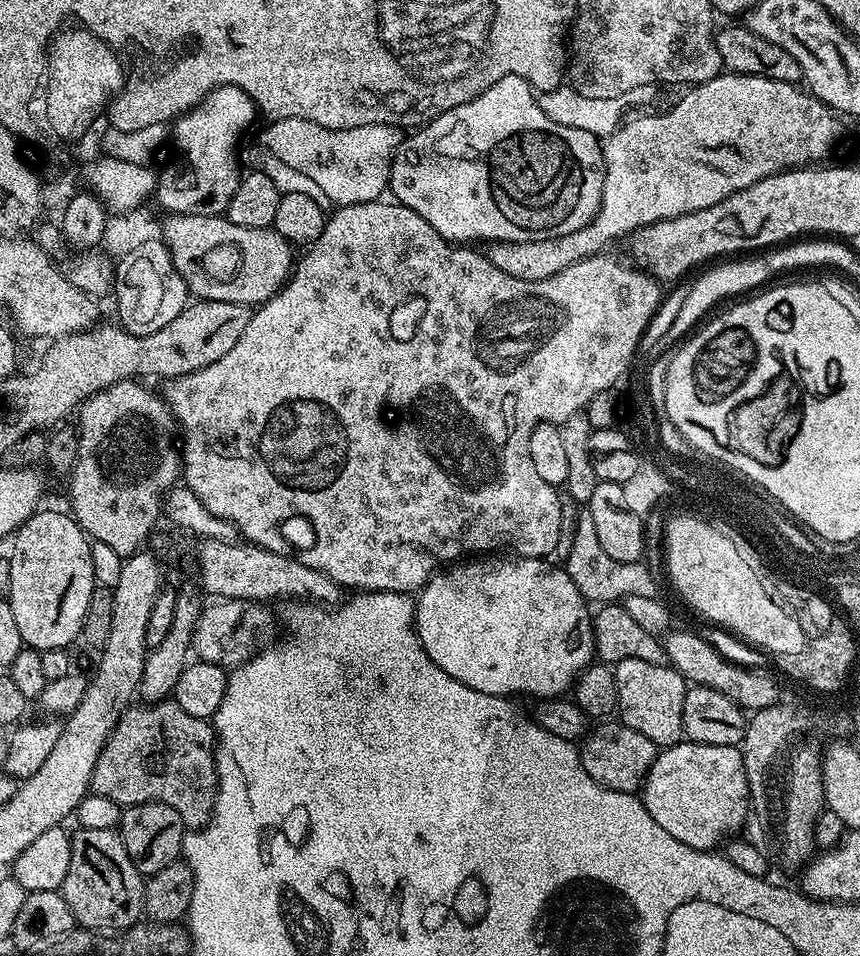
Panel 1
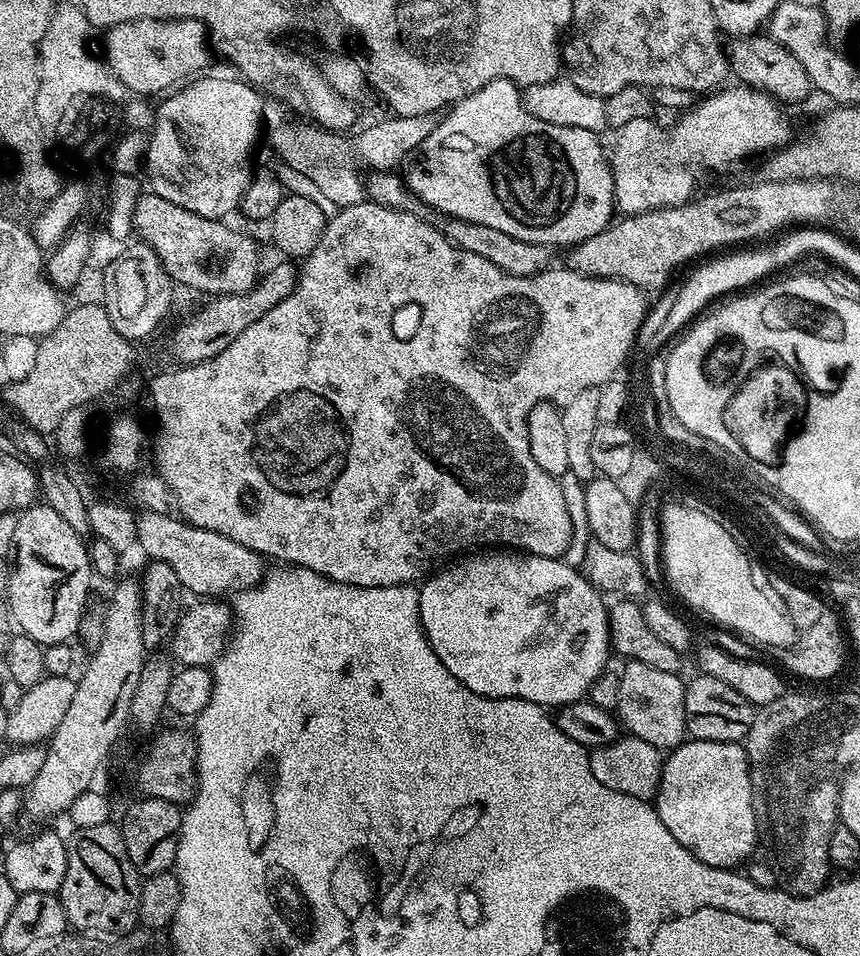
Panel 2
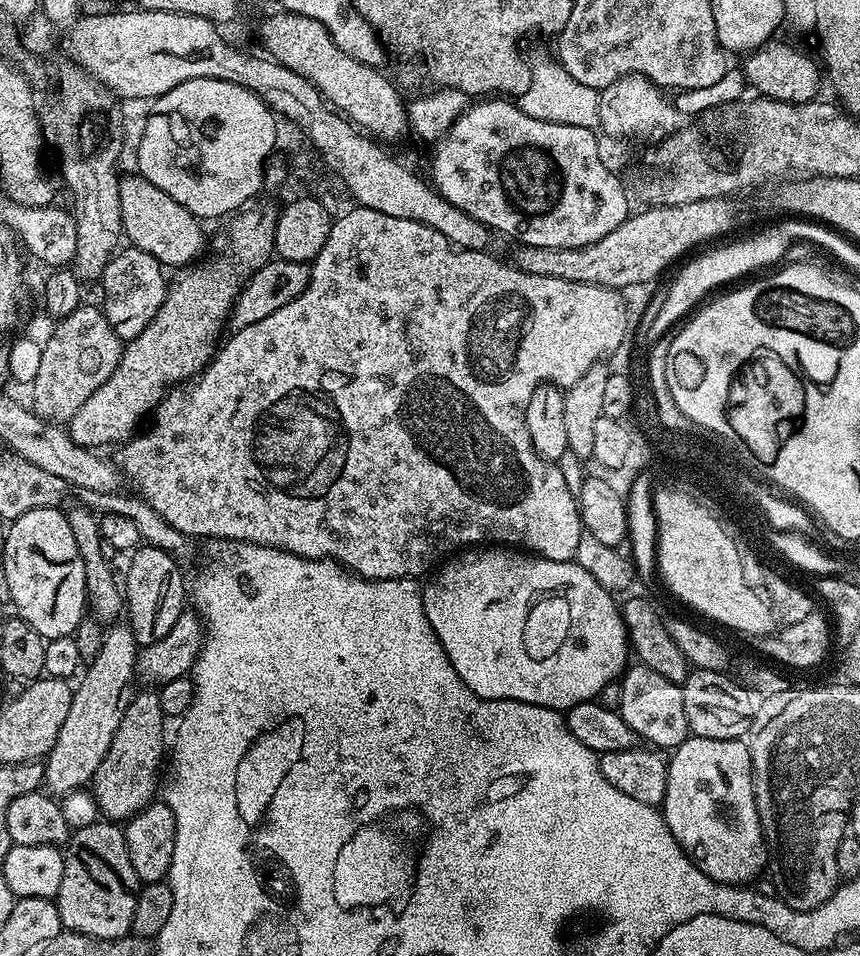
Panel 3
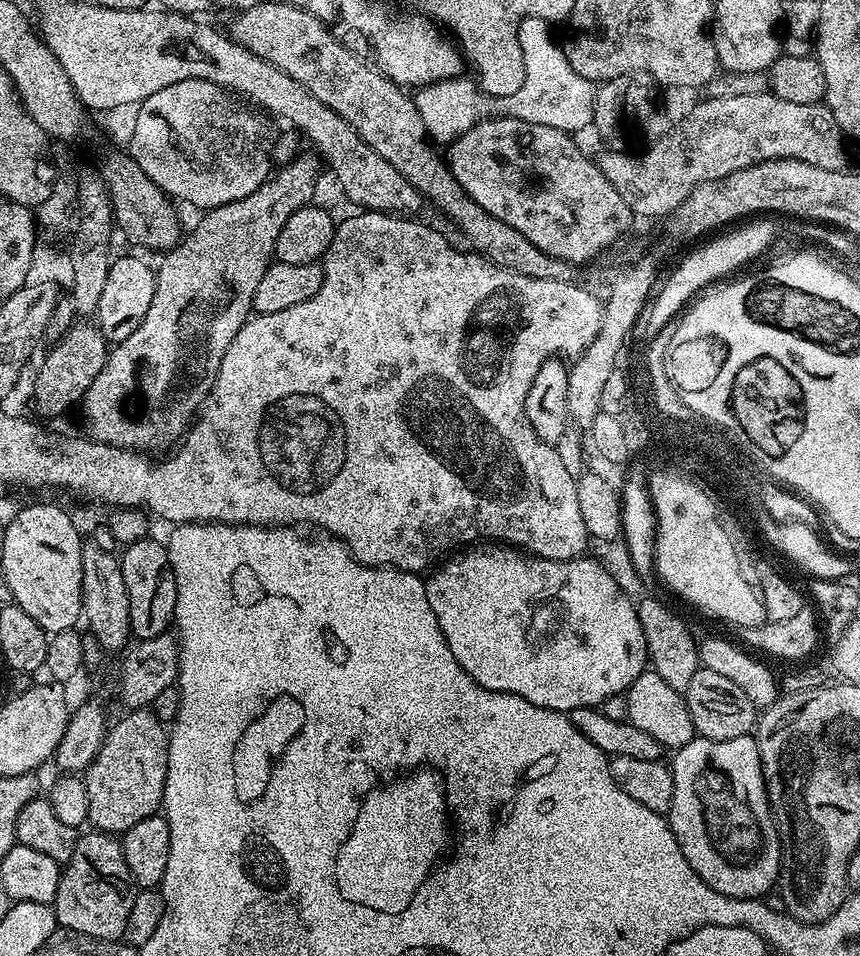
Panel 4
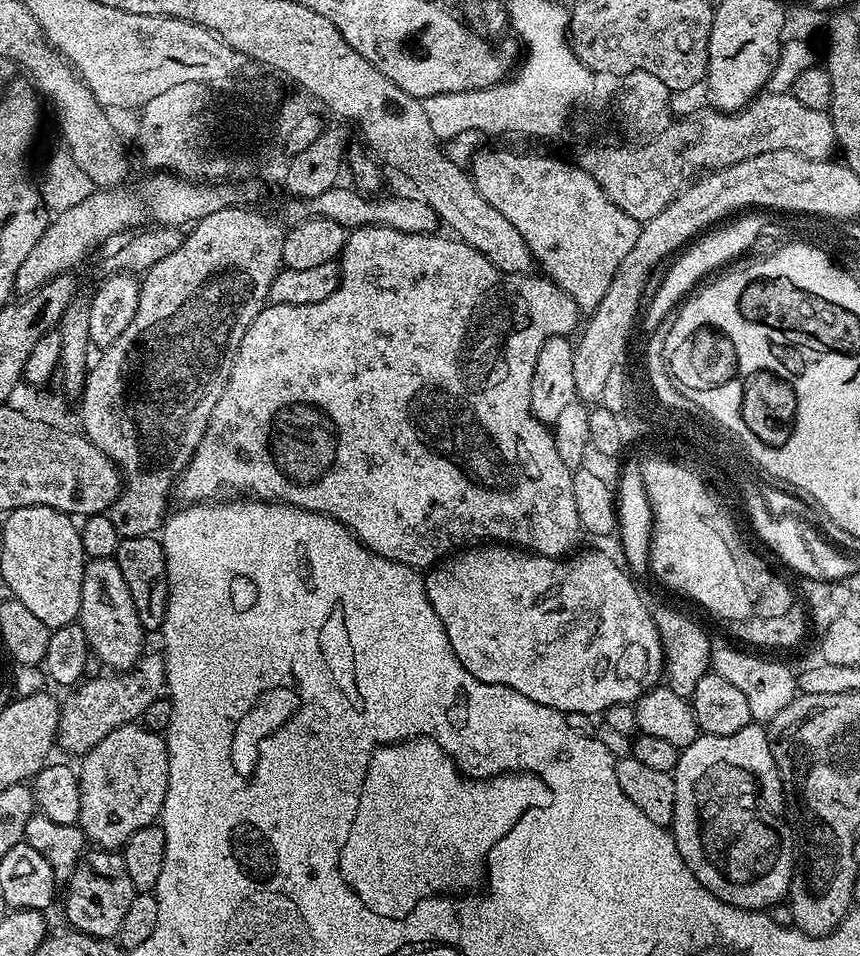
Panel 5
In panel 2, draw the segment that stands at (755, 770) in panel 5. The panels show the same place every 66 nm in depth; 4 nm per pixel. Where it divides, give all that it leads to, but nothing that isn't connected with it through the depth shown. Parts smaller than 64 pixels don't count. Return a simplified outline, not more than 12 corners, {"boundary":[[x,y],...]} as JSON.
{"boundary":[[689,739],[660,770],[662,826],[706,866],[758,848],[748,754]]}

